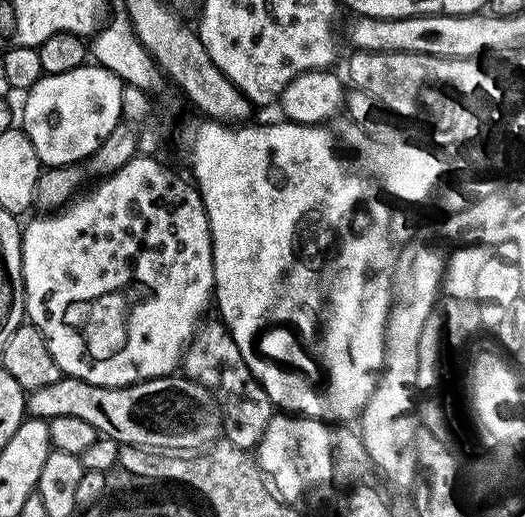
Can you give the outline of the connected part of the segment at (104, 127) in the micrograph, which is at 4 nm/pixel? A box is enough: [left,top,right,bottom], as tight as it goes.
[23,64,124,167]

